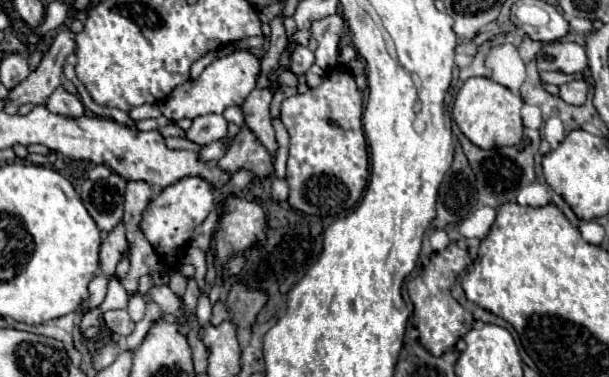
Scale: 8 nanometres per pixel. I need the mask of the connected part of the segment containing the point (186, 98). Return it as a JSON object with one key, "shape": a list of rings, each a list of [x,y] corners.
{"shape":[[[236,50],[224,58],[214,60],[210,66],[204,68],[200,78],[188,80],[178,86],[164,102],[162,114],[168,120],[182,120],[182,118],[196,118],[204,114],[222,114],[228,106],[238,106],[246,100],[246,96],[256,88],[260,76],[260,58],[254,56],[250,50]]]}

